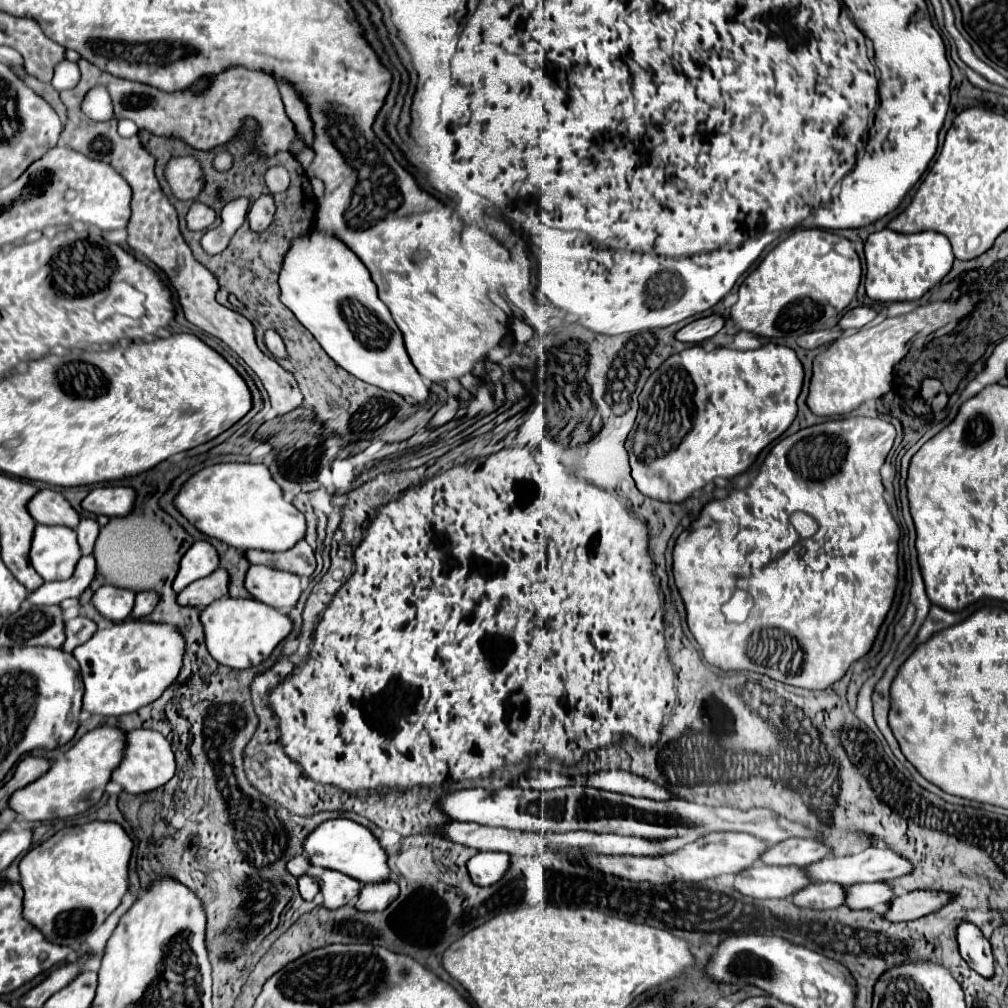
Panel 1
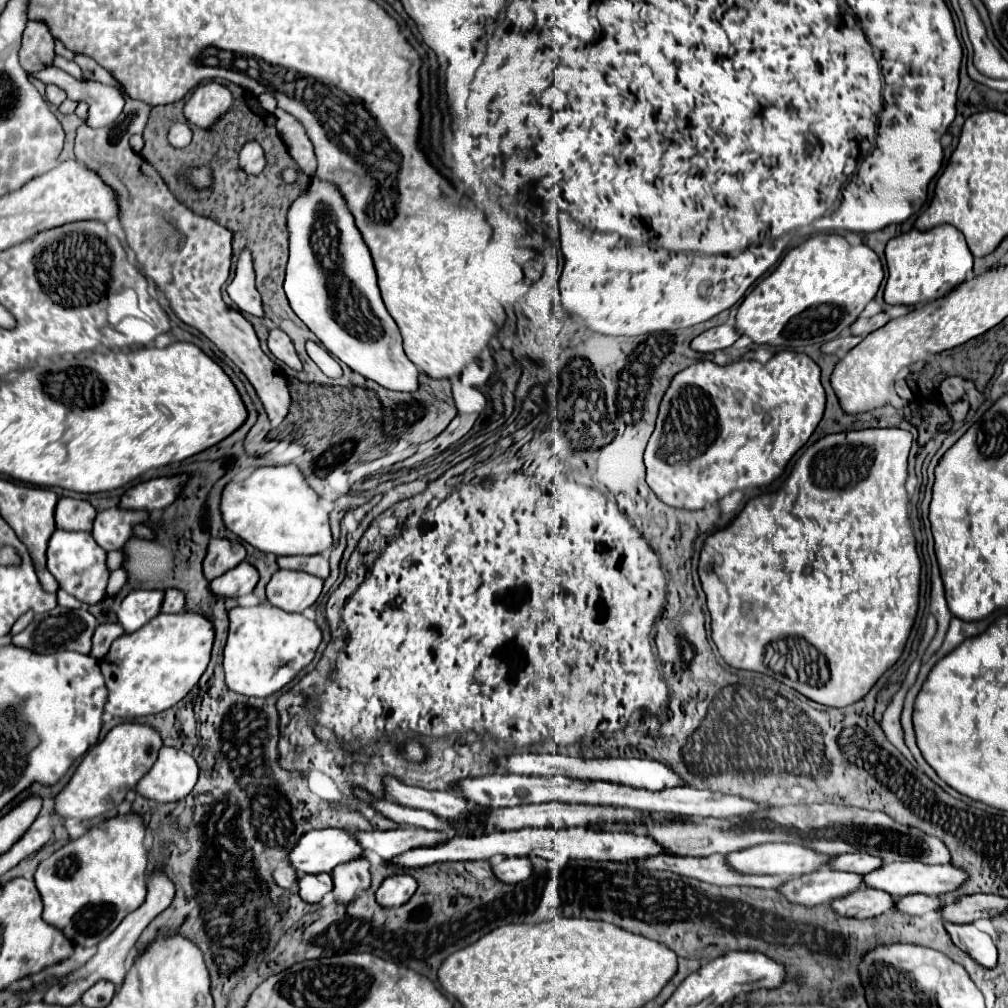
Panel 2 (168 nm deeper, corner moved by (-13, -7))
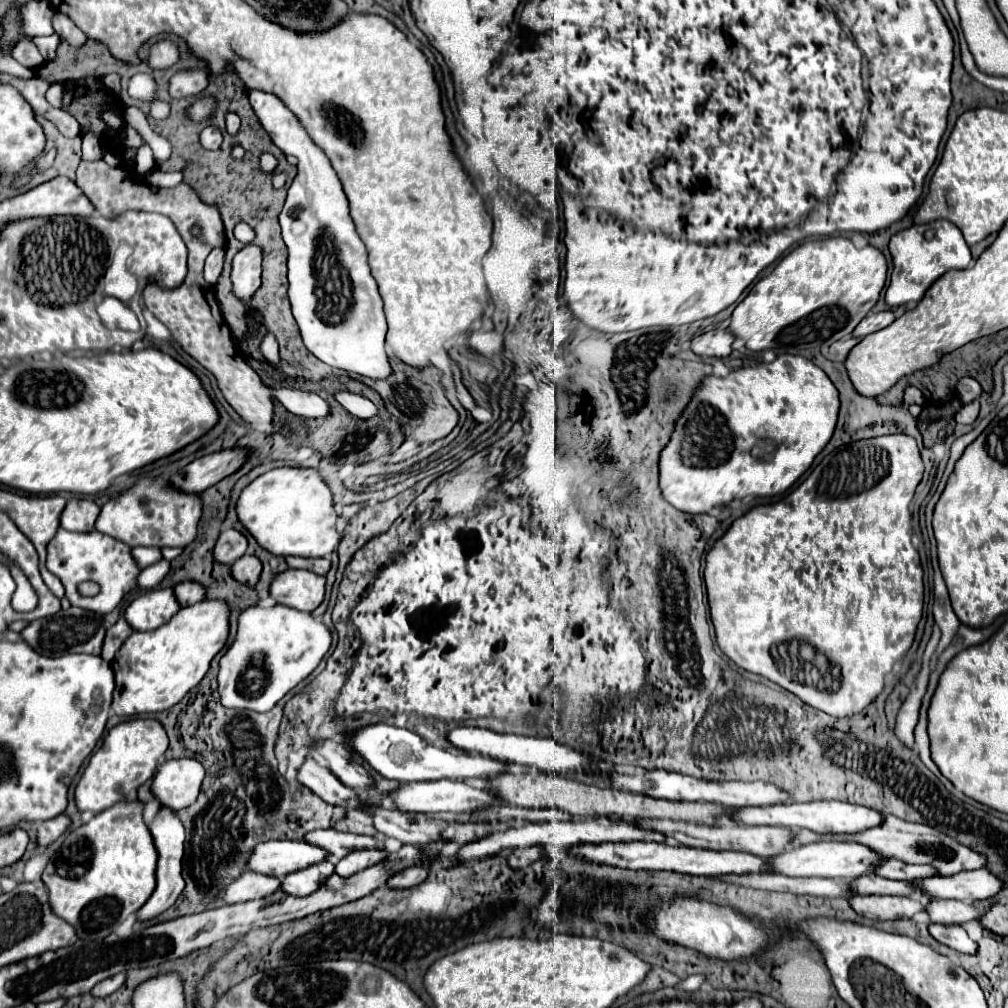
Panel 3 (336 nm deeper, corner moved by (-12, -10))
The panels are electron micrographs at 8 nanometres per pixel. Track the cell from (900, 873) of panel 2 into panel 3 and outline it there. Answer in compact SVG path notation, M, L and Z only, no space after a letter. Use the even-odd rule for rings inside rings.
M986 868L954 876L932 876L926 880L914 880L912 884L928 898L952 898L960 902L994 898L1006 886Z

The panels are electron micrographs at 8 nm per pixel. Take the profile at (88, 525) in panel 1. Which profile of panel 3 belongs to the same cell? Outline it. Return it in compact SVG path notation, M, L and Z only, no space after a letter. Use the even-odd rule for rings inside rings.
M166 476L140 478L132 488L112 498L100 508L96 530L108 534L128 546L188 546L196 538L196 528L202 516L202 498L198 494L186 494L170 484Z

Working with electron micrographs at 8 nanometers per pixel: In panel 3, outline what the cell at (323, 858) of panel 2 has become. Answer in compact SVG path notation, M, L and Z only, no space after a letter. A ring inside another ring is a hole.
M272 840L254 846L254 852L250 852L246 860L246 868L282 880L290 872L322 860L328 860L328 854L322 848L302 840Z

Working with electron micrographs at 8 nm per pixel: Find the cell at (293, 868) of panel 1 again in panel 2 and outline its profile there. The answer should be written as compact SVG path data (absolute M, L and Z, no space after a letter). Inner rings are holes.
M291 865L277 867L275 873L273 873L273 877L275 877L275 883L277 883L279 887L283 887L283 889L295 887L295 883L297 883L297 879L299 879L299 875L295 873L295 869L291 869Z

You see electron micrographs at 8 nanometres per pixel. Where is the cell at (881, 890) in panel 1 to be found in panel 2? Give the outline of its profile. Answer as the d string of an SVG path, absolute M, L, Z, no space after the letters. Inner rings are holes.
M907 895L895 899L895 911L907 913L907 915L923 915L927 911L937 911L941 903L937 899L931 899L929 895Z

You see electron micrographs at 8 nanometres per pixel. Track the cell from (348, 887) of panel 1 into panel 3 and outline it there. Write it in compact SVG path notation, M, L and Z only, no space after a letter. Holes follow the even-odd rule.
M370 848L370 850L354 850L348 856L344 856L338 864L336 864L336 874L338 876L352 876L368 866L378 864L380 860L384 860L388 856L388 850L382 848Z

